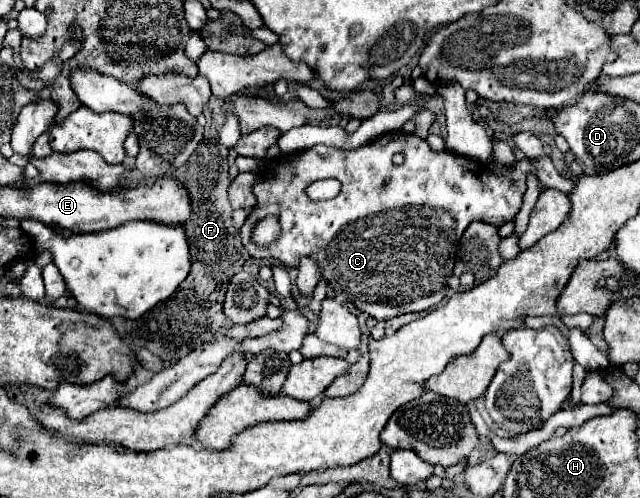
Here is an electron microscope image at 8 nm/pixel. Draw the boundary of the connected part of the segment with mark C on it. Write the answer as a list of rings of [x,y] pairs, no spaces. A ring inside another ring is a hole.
[[[402,130],[386,132],[354,150],[338,150],[318,144],[308,150],[284,154],[284,158],[280,156],[256,178],[252,186],[256,206],[240,228],[240,236],[246,252],[256,260],[278,260],[278,264],[286,268],[296,268],[300,258],[314,258],[322,278],[338,296],[346,294],[346,302],[350,302],[362,314],[368,314],[376,320],[388,320],[410,312],[430,310],[446,298],[448,278],[454,270],[456,246],[462,232],[474,220],[484,220],[494,226],[502,226],[504,222],[512,220],[520,210],[522,194],[526,190],[526,176],[530,172],[534,172],[532,162],[522,160],[512,166],[506,176],[498,178],[488,170],[486,164],[480,166],[480,162],[472,162],[470,158],[456,156],[452,152],[436,154],[430,150],[426,140]],[[396,152],[404,154],[404,162],[400,166],[392,164],[392,156]],[[320,178],[340,180],[340,194],[326,202],[312,202],[306,198],[304,188]],[[388,178],[390,184],[384,186],[384,180]],[[264,216],[280,218],[282,236],[276,242],[276,252],[272,248],[258,250],[250,240],[252,224]]]

